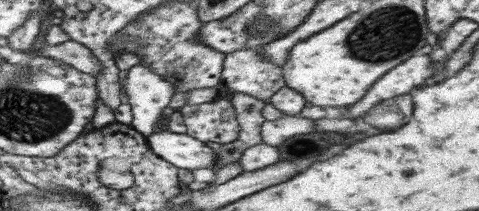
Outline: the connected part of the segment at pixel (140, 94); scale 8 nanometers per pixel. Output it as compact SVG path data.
M137 65L124 74L125 93L128 103L131 105L133 120L131 125L146 136L153 135L157 131L157 125L165 117L165 107L171 105L171 99L175 95L175 84L165 80L159 74L155 73L147 65Z

